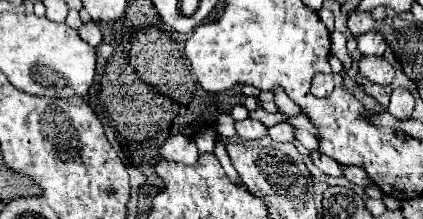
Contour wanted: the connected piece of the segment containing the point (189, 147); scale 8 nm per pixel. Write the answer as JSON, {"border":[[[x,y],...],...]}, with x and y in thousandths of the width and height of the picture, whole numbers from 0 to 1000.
{"border":[[[416,612],[407,621],[402,639],[388,648],[383,667],[383,721],[392,731],[407,731],[407,740],[430,740],[430,749],[459,749],[468,731],[468,676],[463,676],[463,648],[430,621],[430,612]]]}

